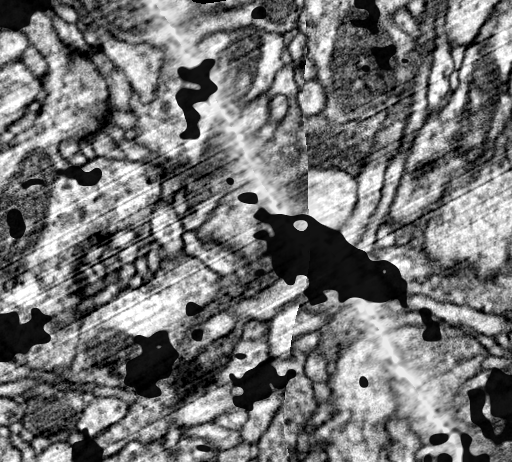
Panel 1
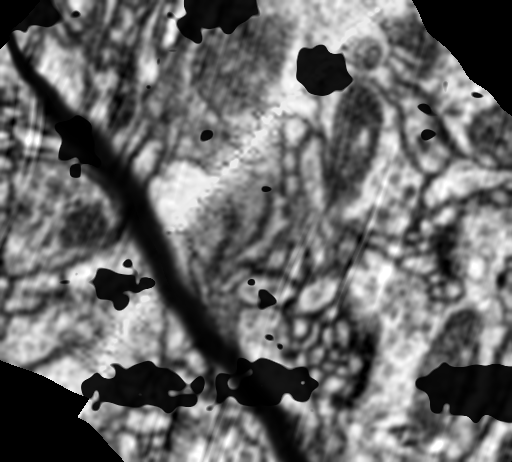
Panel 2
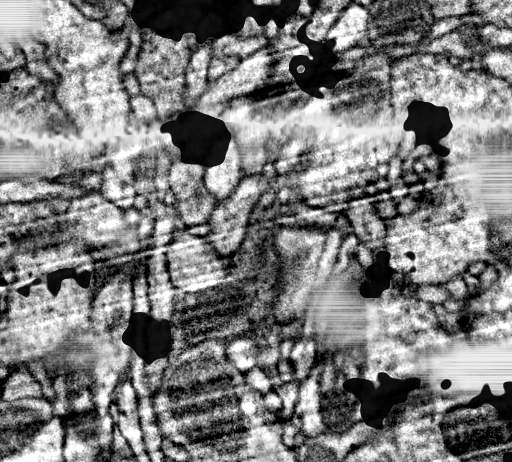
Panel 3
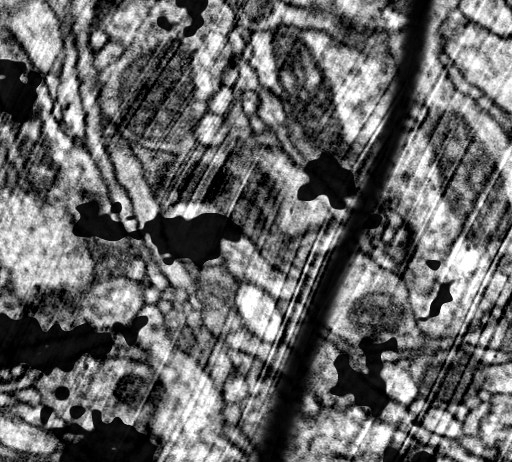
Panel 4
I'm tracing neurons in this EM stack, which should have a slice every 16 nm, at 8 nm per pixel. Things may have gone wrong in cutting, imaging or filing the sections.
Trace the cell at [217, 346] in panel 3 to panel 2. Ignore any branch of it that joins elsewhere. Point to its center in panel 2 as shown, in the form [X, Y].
[255, 56]

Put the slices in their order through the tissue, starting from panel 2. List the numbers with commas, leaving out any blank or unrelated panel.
2, 1, 4, 3

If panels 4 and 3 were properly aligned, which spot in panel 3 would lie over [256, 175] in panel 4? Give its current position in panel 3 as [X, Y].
[273, 295]

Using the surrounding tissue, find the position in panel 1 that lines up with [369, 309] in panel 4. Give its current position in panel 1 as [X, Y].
[119, 345]

